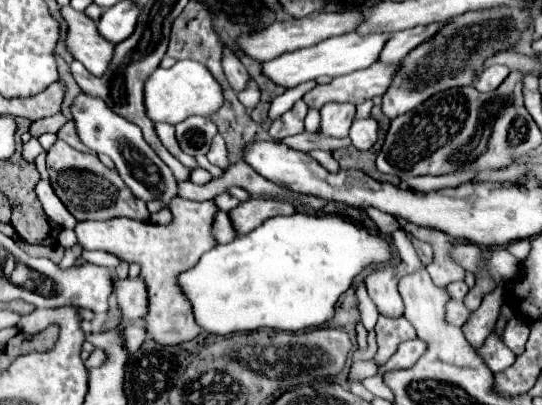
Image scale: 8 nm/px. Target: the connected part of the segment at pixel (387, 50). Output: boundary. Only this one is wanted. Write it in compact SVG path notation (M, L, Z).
M439 24L435 26L417 26L411 30L401 30L391 34L391 38L385 42L379 60L385 64L393 64L393 62L401 62L409 50L413 50L415 46L419 46L419 42L425 42L427 38L431 38L431 34L435 34L435 30L439 28Z

